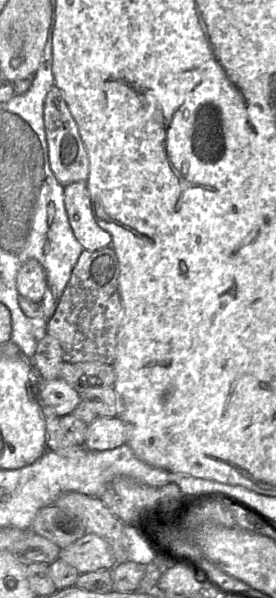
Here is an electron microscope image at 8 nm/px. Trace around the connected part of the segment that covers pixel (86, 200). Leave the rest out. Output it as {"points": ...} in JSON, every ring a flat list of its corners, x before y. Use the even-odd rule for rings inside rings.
{"points":[[87,182,64,187,64,206,74,236,83,249,95,251,112,245,111,235,95,221]]}

